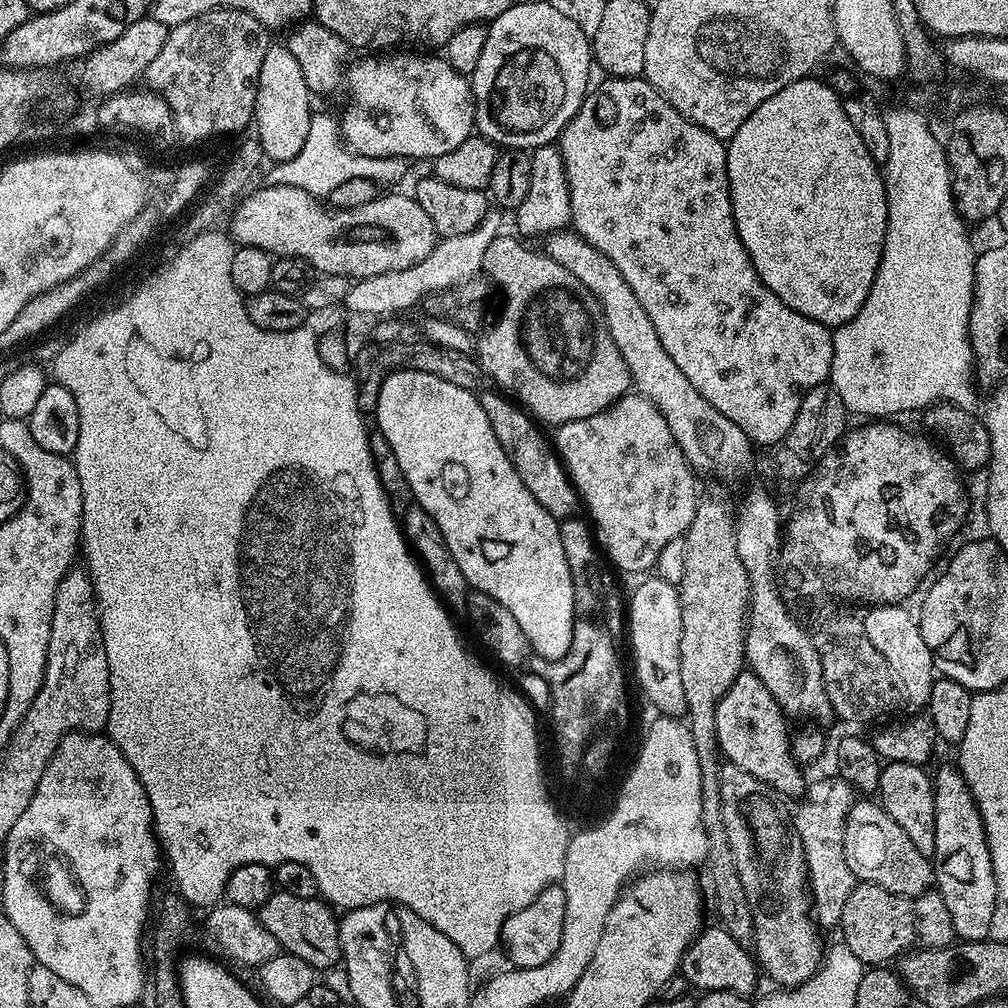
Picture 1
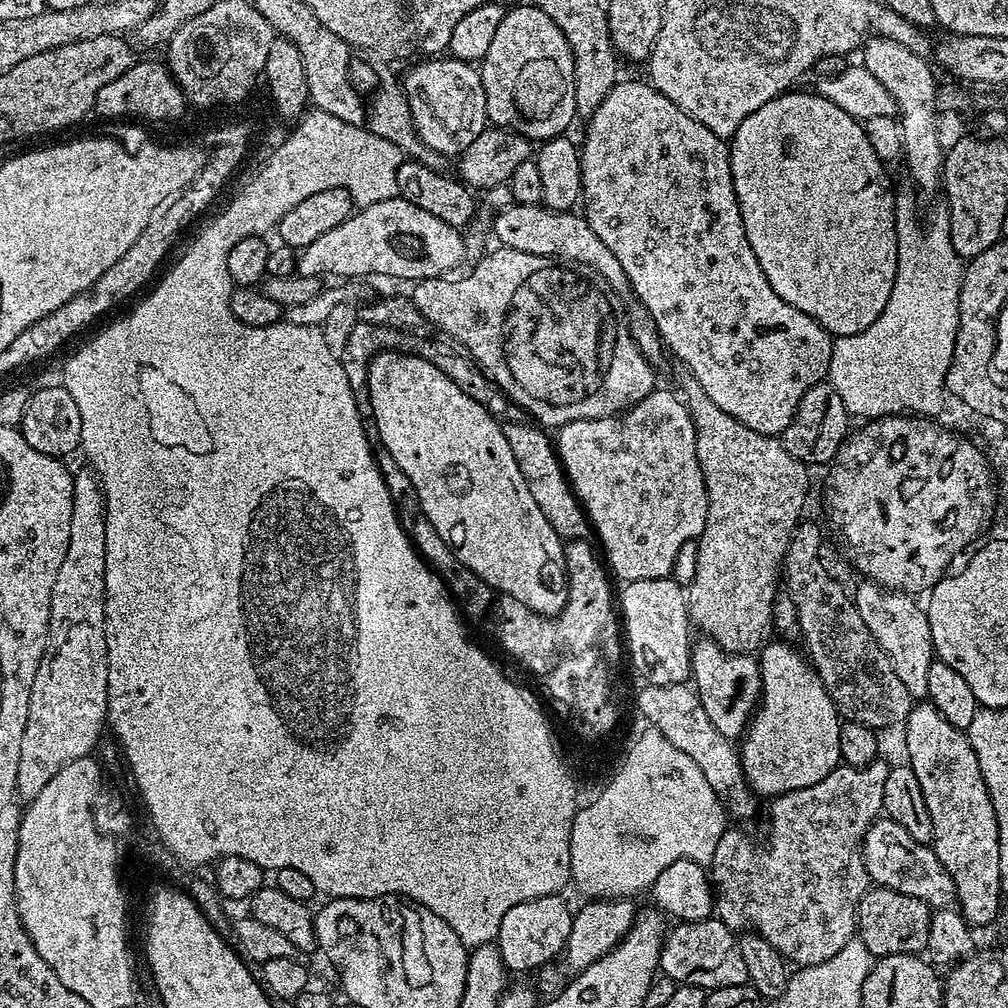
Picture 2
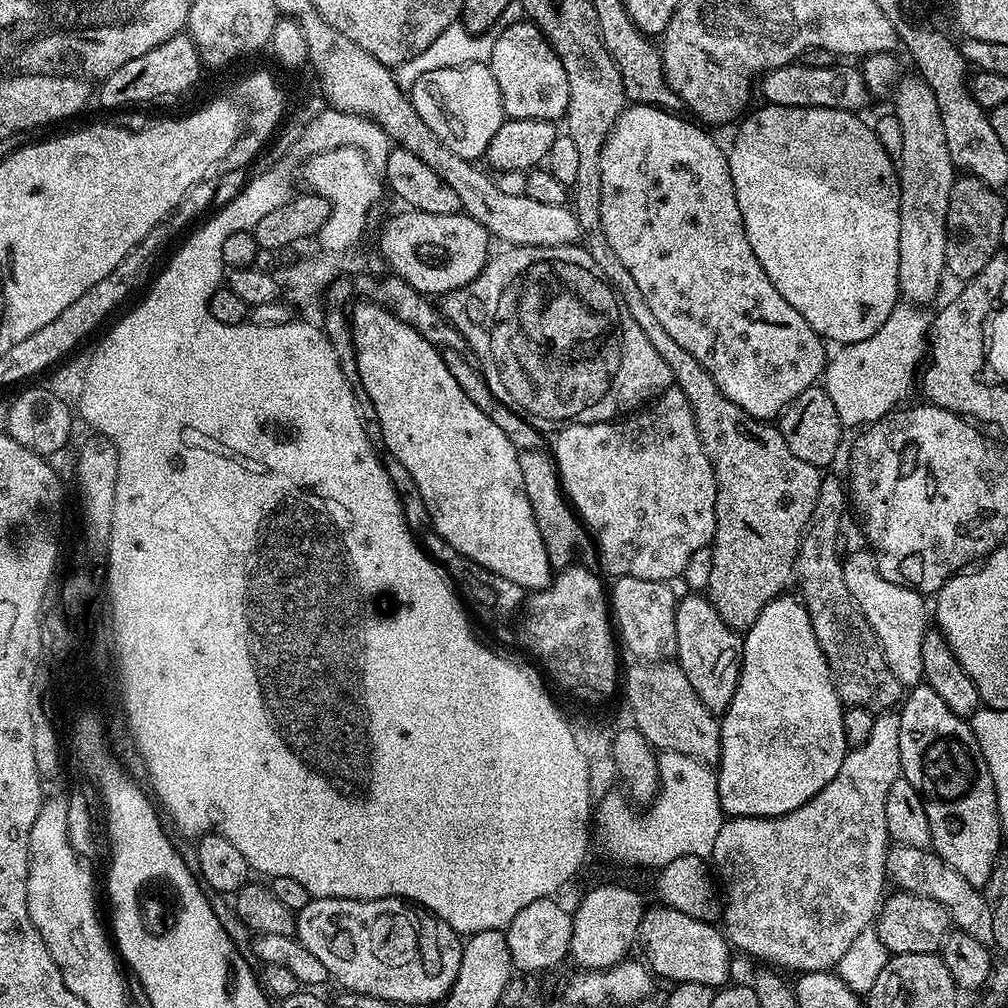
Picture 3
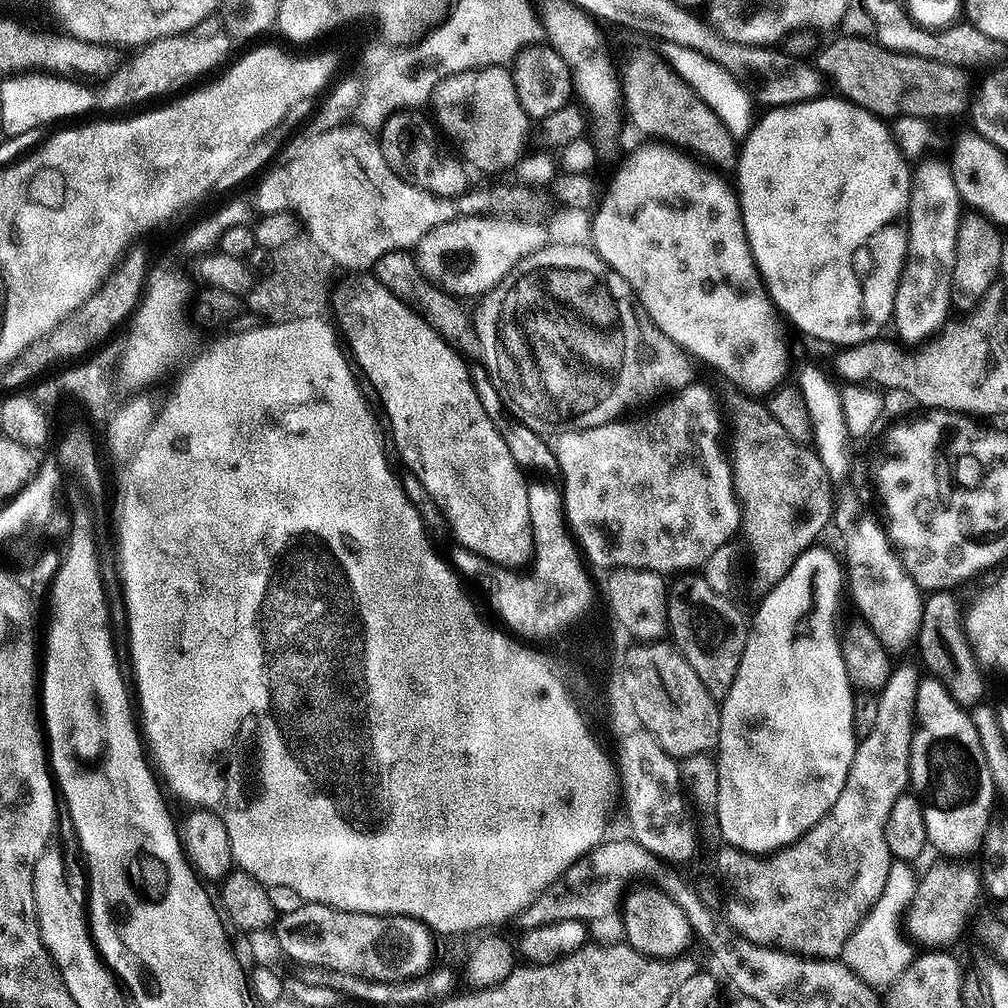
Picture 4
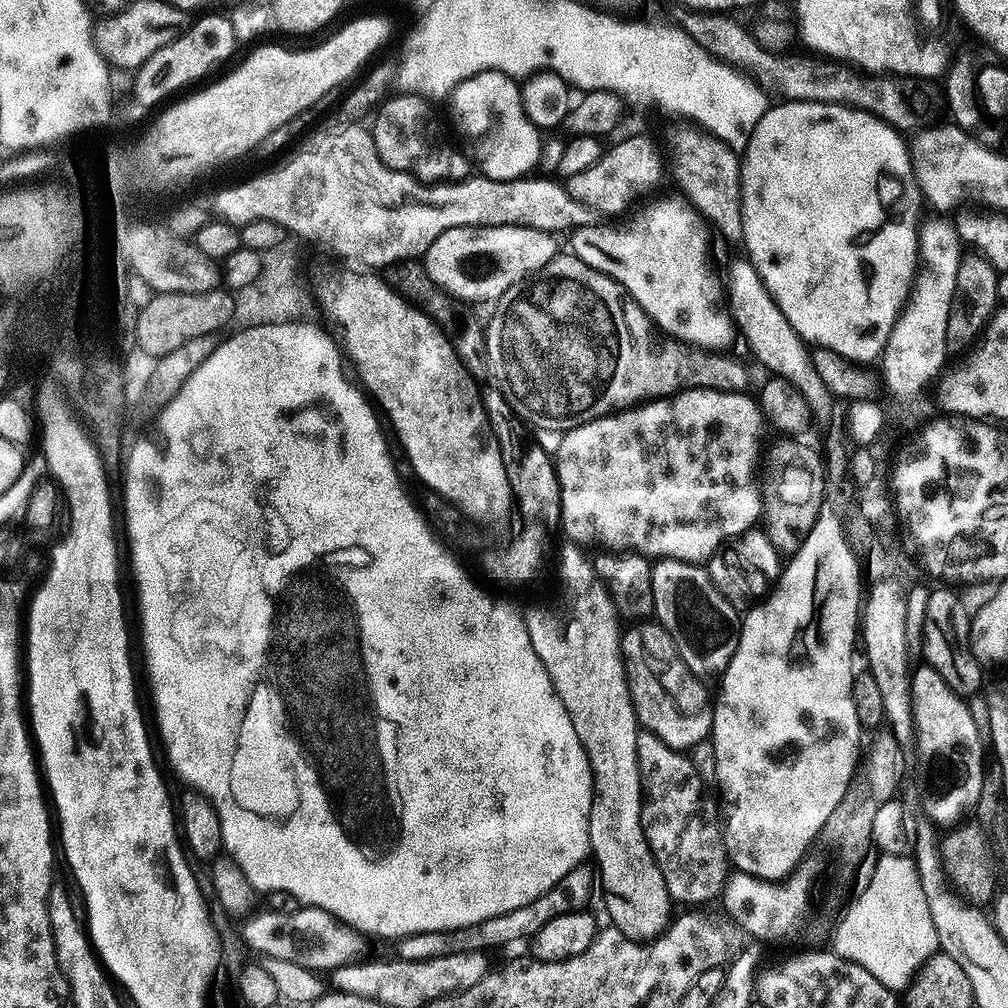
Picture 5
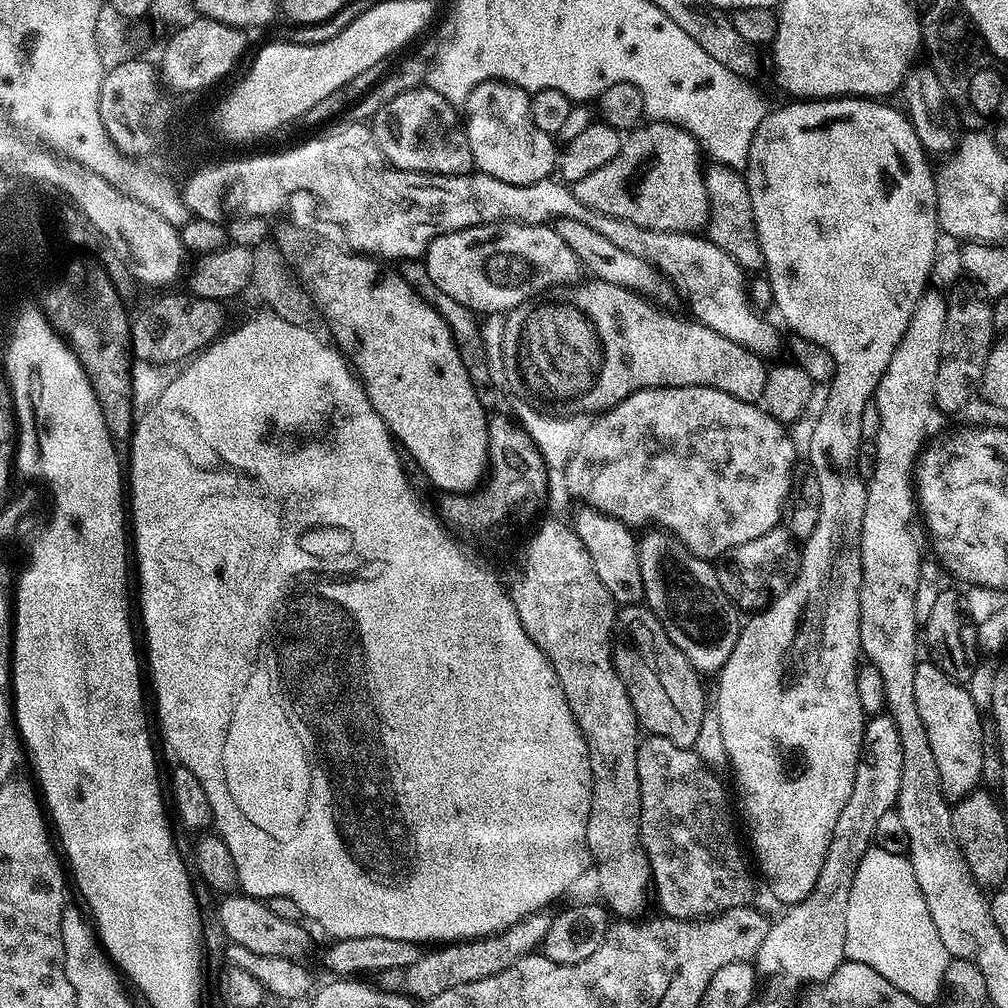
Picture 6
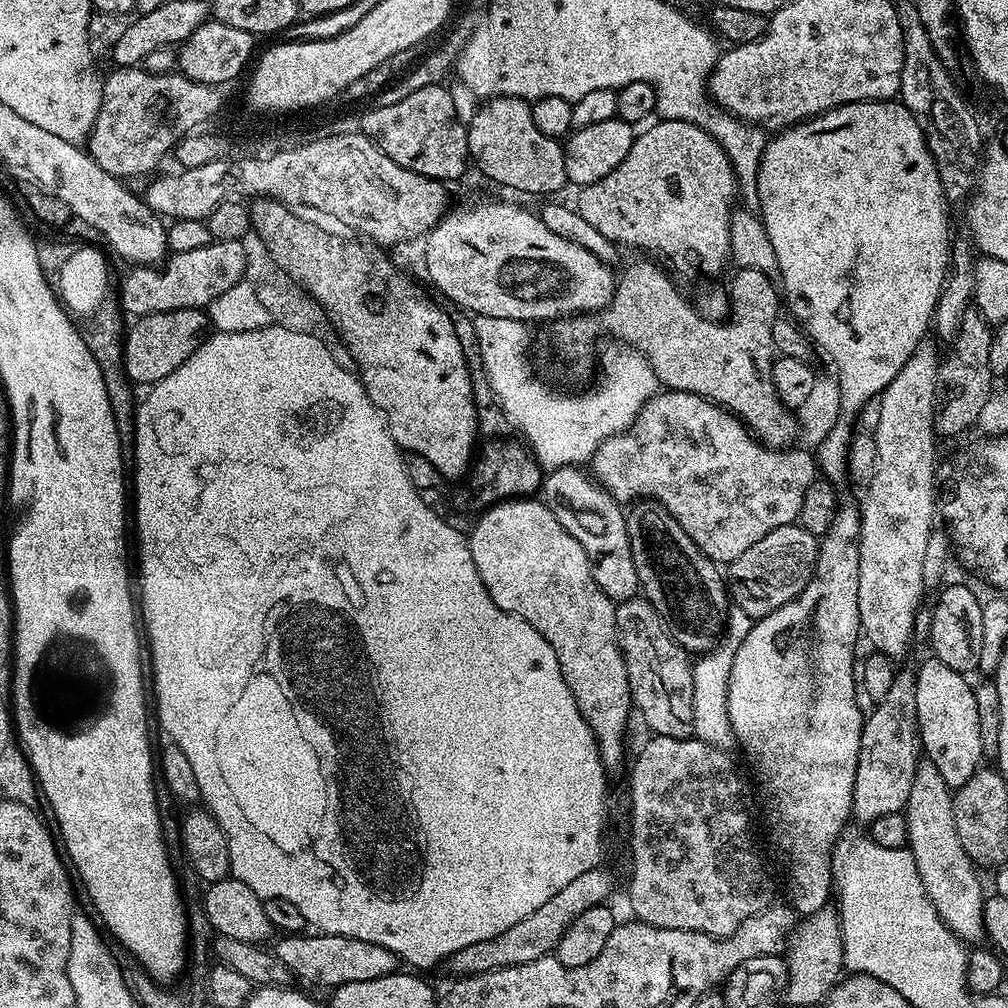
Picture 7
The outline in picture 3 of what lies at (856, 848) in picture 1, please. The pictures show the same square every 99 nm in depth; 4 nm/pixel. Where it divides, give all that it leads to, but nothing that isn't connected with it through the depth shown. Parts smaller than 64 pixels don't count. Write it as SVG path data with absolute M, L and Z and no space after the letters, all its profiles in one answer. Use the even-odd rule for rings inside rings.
M893 843L886 854L886 866L884 867L887 879L896 883L897 889L913 892L926 898L934 898L948 912L949 921L959 931L965 932L976 942L985 946L991 945L992 927L994 920L991 918L992 905L985 893L979 888L970 886L954 866L950 866L937 852L928 848L915 848L905 844Z

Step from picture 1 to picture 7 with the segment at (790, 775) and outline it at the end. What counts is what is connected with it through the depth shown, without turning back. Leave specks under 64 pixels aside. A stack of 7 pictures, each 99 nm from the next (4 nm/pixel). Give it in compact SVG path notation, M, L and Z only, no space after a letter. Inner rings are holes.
M641 498L627 509L626 515L634 570L638 570L640 592L644 599L658 610L668 631L685 652L711 652L726 631L730 611L726 580L717 561L702 554L690 534L678 526L670 510L656 500Z

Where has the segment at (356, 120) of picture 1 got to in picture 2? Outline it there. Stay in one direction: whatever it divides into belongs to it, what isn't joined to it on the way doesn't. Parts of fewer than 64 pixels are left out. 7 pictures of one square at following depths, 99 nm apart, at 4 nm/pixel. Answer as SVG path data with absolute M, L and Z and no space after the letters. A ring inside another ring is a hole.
M424 58L413 63L405 76L402 76L404 97L408 100L412 122L416 127L416 133L426 146L438 150L445 157L456 158L461 152L482 134L482 130L488 124L486 114L486 90L482 86L479 67L467 64L465 60L451 58Z

